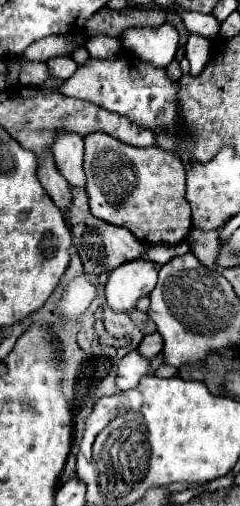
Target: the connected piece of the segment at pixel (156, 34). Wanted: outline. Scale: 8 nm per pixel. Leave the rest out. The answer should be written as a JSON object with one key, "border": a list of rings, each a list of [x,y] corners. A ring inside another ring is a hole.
{"border":[[[164,23],[162,27],[140,27],[132,31],[124,31],[122,45],[126,51],[140,57],[146,63],[156,67],[168,65],[178,49],[178,31]]]}

